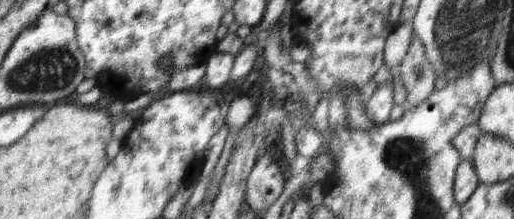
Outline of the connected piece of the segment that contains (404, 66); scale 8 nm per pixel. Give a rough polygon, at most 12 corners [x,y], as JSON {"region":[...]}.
{"region":[[411,33],[399,67],[405,109],[425,101],[438,76]]}

